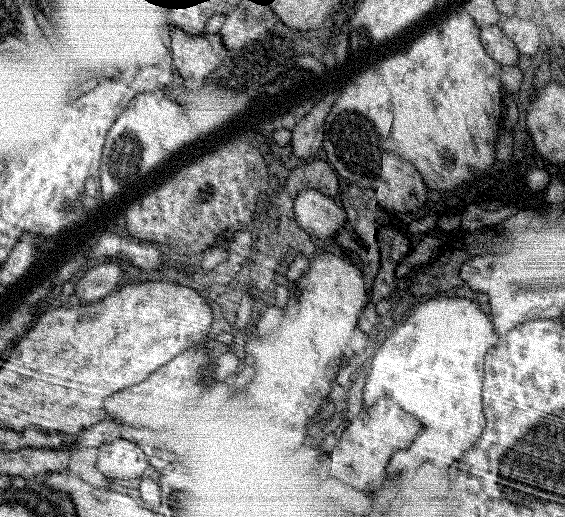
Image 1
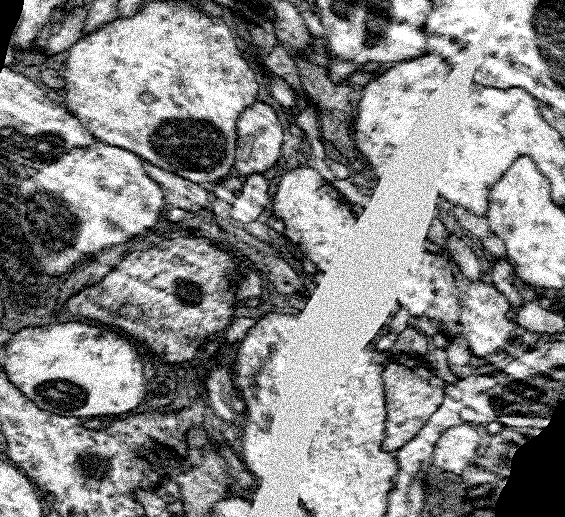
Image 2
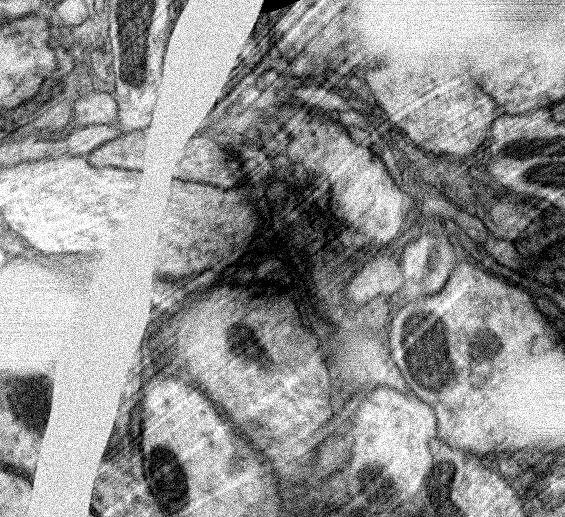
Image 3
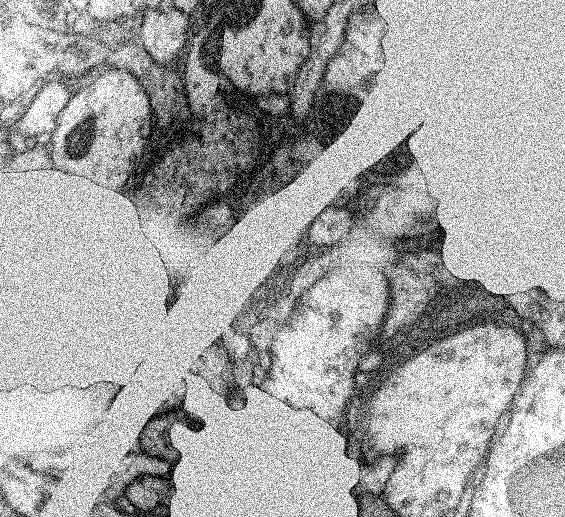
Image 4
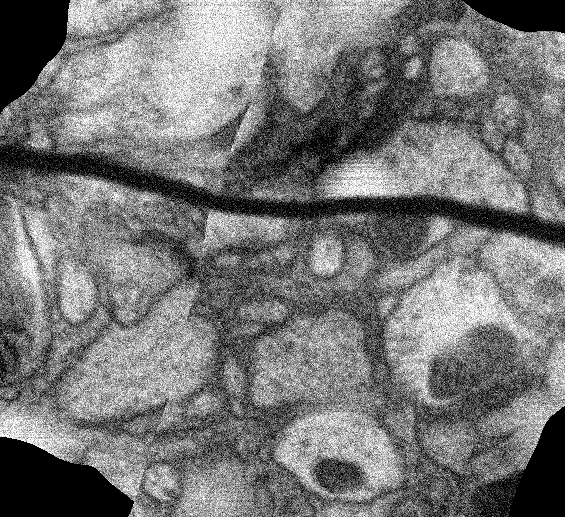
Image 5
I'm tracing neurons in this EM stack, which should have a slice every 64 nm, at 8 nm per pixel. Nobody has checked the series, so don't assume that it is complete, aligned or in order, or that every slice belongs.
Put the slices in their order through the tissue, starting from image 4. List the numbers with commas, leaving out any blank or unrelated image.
4, 5, 1, 2, 3

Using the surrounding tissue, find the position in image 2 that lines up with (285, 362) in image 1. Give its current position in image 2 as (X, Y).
(413, 287)

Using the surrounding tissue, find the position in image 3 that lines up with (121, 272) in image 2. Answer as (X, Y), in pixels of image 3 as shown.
(307, 421)

